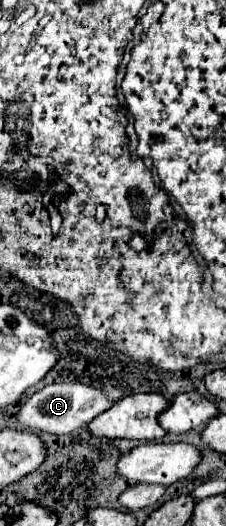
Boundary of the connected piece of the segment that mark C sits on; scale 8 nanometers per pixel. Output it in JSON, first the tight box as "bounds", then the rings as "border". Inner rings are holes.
{"bounds":[18,382,112,434],"border":[[[80,382],[50,384],[26,400],[26,404],[18,412],[18,422],[22,428],[34,430],[34,432],[70,434],[76,428],[90,424],[98,414],[106,412],[110,406],[112,406],[110,398],[100,388],[92,388],[92,386],[86,386]]]}

